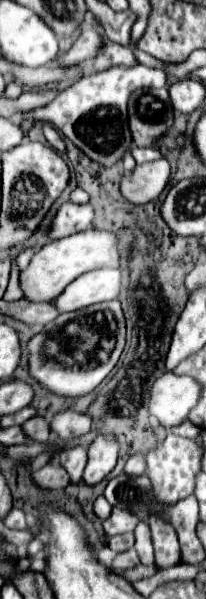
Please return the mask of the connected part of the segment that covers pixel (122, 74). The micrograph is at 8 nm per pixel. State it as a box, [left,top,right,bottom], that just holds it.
[32,65,167,167]

